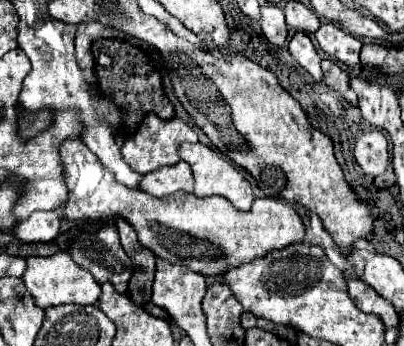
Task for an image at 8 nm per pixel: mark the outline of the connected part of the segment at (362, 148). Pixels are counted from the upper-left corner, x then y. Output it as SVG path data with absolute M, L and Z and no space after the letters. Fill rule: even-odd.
M367 132L355 144L355 160L369 176L379 176L385 172L387 156L387 138L381 132Z

